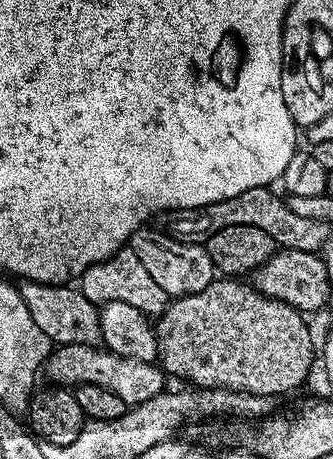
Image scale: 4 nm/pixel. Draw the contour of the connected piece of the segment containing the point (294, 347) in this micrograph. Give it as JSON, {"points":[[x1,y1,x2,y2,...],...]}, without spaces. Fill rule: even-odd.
{"points":[[220,276,213,280,202,292,181,294,175,300,169,301,164,313,159,315,155,323,156,345,158,347,158,362,169,375,176,378,185,378,185,383,205,390,238,390,242,394,255,394,257,396,273,396,272,394,288,394,296,390,308,378,312,370,312,334,308,331,308,322,301,311,282,300,268,298,265,294,256,291,255,286,244,280,237,280,232,276]]}

